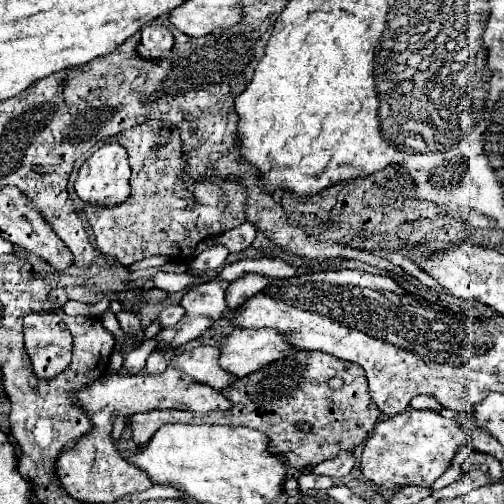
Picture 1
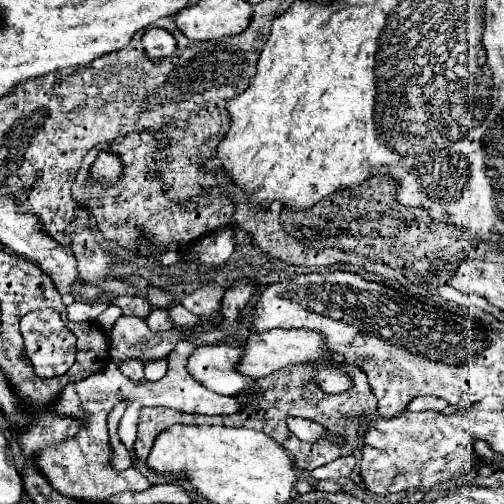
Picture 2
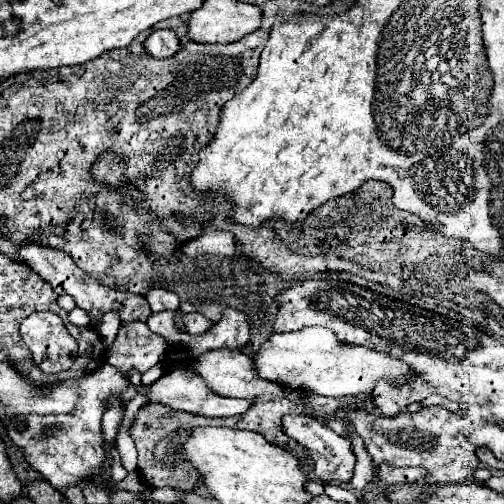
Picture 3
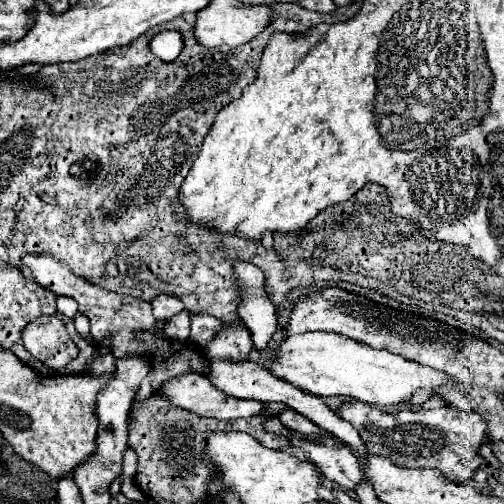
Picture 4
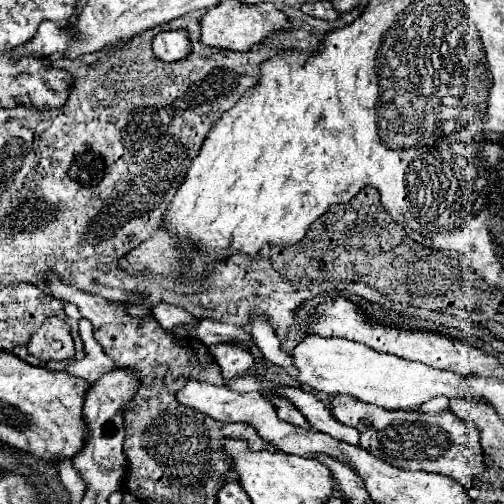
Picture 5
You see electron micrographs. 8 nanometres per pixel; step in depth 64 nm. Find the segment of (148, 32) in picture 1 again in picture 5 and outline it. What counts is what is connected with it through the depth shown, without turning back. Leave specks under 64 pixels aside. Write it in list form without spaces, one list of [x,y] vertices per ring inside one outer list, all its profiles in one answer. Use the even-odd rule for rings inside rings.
[[[170,30],[170,32],[160,32],[152,40],[152,50],[162,62],[176,62],[190,52],[190,42],[188,34],[184,30]]]

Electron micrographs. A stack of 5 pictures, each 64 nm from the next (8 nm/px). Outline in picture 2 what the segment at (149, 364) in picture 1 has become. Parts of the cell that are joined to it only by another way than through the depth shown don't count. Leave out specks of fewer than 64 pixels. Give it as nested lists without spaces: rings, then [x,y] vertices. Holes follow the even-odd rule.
[[[154,360],[152,364],[144,366],[144,378],[158,380],[166,374],[166,368],[168,368],[168,360]]]

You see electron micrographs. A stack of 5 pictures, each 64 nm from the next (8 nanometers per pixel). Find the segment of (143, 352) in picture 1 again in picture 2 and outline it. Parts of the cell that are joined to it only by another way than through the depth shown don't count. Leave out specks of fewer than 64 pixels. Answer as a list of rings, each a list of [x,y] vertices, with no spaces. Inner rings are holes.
[[[138,359],[125,361],[119,369],[122,374],[131,380],[138,381],[144,378],[144,364]]]

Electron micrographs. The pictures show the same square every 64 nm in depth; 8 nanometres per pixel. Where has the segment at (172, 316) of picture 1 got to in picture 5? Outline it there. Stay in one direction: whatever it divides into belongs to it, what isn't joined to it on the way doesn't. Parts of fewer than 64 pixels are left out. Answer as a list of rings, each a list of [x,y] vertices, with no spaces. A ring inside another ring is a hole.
[[[196,320],[194,336],[206,346],[216,344],[216,342],[238,342],[254,350],[254,342],[248,332],[232,324],[220,324],[218,320]]]

